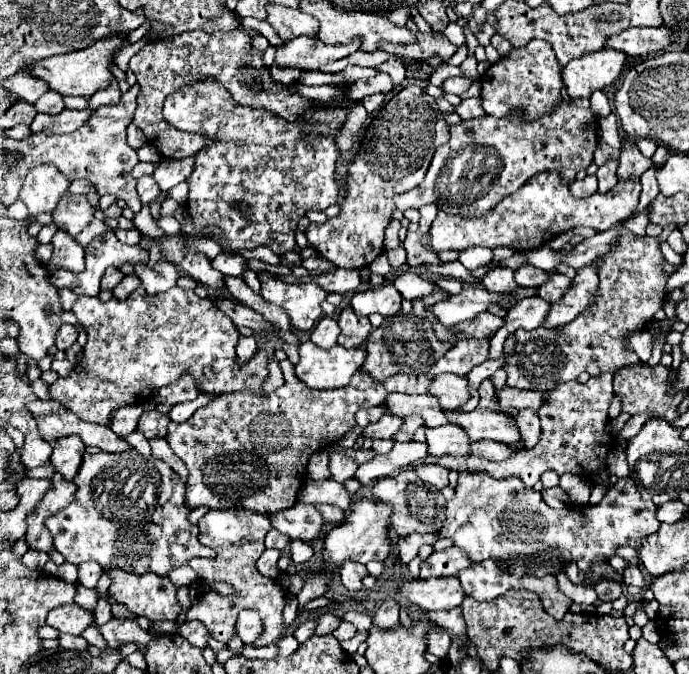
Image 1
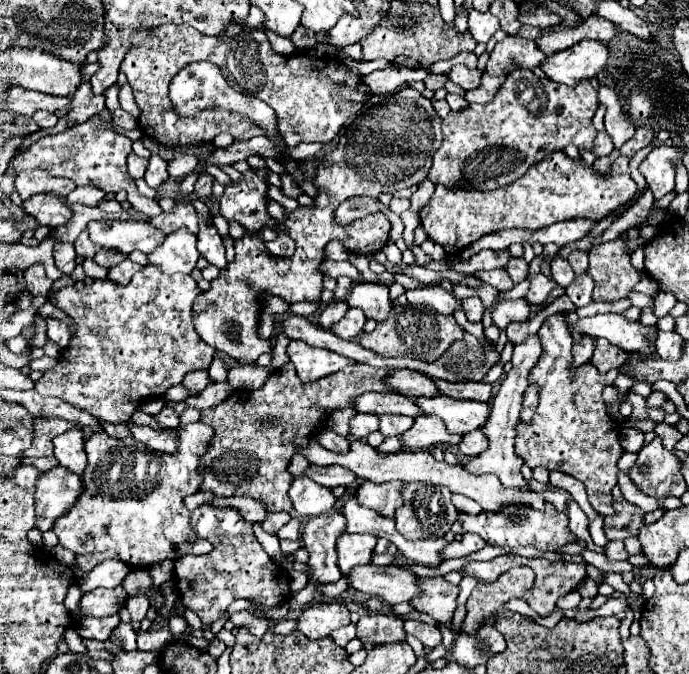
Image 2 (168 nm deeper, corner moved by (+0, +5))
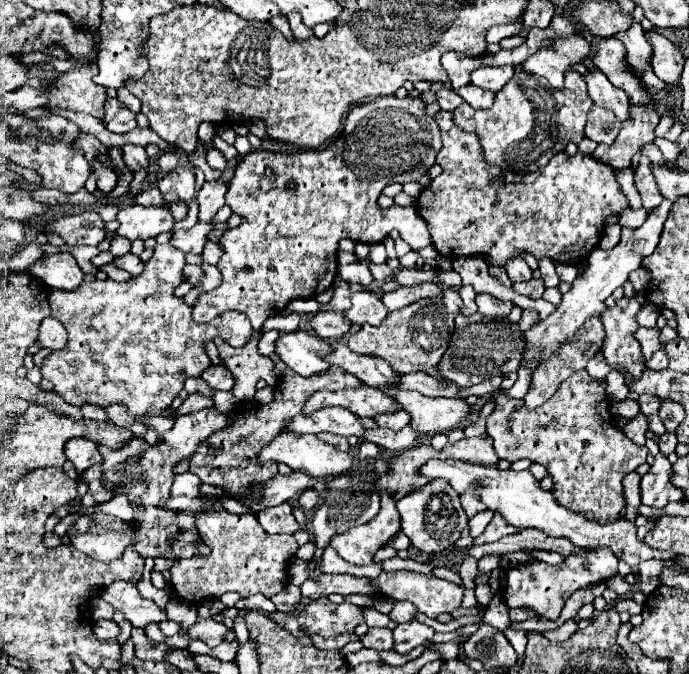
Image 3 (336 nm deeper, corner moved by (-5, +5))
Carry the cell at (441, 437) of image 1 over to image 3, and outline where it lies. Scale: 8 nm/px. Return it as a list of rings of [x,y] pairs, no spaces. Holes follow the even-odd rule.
[[[406,426],[398,432],[394,430],[388,430],[388,428],[376,428],[376,430],[366,430],[362,440],[370,440],[374,442],[376,446],[380,448],[386,448],[386,450],[408,450],[412,446],[416,446],[418,442],[424,440],[426,434]]]

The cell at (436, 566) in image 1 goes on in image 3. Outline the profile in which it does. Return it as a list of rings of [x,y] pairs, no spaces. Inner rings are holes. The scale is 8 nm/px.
[[[494,514],[492,522],[486,526],[486,530],[484,530],[478,538],[474,538],[474,544],[496,542],[496,540],[500,540],[500,538],[504,538],[504,536],[508,536],[508,534],[516,534],[516,532],[518,532],[518,528],[514,528],[512,524],[506,524],[506,520],[504,520],[502,516]]]

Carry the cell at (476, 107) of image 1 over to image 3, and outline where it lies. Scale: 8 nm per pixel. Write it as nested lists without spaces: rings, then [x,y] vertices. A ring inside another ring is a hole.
[[[442,88],[436,96],[438,96],[438,104],[440,104],[440,108],[450,110],[450,112],[454,112],[454,110],[464,102],[464,98],[458,96],[456,90],[448,90],[448,88]]]

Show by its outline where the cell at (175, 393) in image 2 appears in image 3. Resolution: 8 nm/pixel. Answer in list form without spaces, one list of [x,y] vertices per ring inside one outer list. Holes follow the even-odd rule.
[[[189,378],[184,384],[184,390],[188,394],[202,394],[202,396],[214,396],[214,389],[210,388],[201,378]]]

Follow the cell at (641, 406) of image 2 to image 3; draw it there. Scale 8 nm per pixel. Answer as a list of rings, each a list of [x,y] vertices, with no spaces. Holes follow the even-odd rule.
[[[612,370],[605,378],[606,394],[610,400],[622,401],[628,398],[630,389],[626,385],[625,378],[617,370]]]

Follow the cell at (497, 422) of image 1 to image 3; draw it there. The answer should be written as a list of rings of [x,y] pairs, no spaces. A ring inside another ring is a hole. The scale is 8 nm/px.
[[[398,392],[394,398],[412,416],[410,426],[426,434],[456,430],[472,412],[472,406],[462,398],[428,398],[420,392]]]

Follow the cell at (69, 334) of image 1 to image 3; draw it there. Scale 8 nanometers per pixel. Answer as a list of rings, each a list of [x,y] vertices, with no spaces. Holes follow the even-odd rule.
[[[46,318],[40,324],[40,334],[38,334],[38,344],[50,350],[60,350],[66,346],[66,328],[56,320],[56,318]]]

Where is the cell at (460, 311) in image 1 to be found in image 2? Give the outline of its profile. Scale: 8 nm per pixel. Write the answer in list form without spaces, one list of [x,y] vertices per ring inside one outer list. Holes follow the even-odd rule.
[[[441,286],[435,288],[415,288],[415,290],[405,290],[401,296],[391,300],[393,306],[397,304],[423,304],[431,306],[441,314],[453,314],[457,308],[457,298],[443,290]]]

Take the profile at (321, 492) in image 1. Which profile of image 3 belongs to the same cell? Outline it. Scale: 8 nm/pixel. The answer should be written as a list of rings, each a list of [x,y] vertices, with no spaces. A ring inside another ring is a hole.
[[[310,488],[310,490],[306,490],[306,492],[298,498],[298,504],[300,504],[300,508],[304,508],[304,510],[314,510],[314,508],[320,504],[320,494],[318,494],[314,488]]]

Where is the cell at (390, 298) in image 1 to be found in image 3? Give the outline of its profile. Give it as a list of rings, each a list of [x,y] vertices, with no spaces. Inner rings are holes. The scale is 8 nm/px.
[[[354,292],[352,294],[352,308],[346,312],[346,318],[352,324],[380,324],[386,318],[388,310],[374,292]]]

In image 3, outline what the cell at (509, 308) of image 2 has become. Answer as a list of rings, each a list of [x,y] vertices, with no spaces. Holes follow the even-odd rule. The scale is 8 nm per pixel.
[[[478,294],[476,302],[478,302],[478,312],[484,316],[490,316],[490,318],[508,316],[512,312],[512,308],[516,306],[514,302],[504,302],[504,300],[498,300],[490,294]]]

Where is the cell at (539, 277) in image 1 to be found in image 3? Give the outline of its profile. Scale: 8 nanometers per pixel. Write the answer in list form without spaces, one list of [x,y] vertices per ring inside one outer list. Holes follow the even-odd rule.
[[[524,258],[508,260],[508,262],[504,264],[504,268],[506,268],[506,272],[508,272],[508,276],[510,276],[512,282],[526,282],[526,280],[532,278],[532,270],[530,270],[530,266],[526,264]]]

